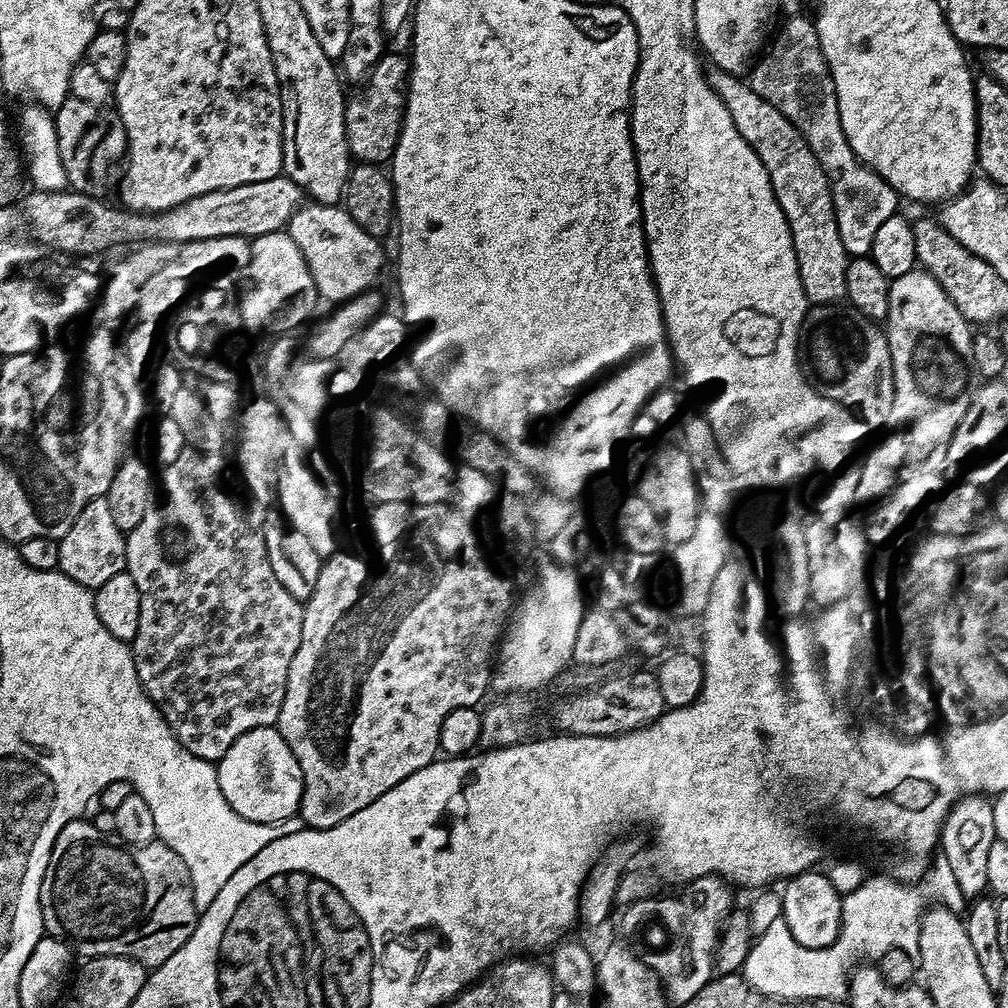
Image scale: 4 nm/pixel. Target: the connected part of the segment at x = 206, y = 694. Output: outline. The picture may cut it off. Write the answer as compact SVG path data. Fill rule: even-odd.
M185 391L174 409L182 427L188 432L188 439L193 445L197 444L204 452L189 451L179 456L172 464L163 465L158 476L158 499L148 505L142 522L134 526L132 532L127 533L126 562L127 572L134 578L138 585L140 595L140 613L138 614L138 634L130 642L134 666L138 670L138 678L142 682L144 692L154 702L154 706L166 718L170 730L194 754L203 760L213 762L220 761L230 750L230 746L246 730L266 728L275 725L282 698L286 694L286 678L290 670L290 662L294 662L294 650L298 650L298 642L302 642L302 618L304 617L304 604L294 598L294 594L286 591L286 586L274 578L274 569L270 566L270 558L266 554L266 538L264 526L266 515L260 509L260 504L255 495L250 494L239 471L228 465L224 456L215 456L212 452L220 452L224 448L225 425L212 415L211 410L204 405L204 399L195 391Z

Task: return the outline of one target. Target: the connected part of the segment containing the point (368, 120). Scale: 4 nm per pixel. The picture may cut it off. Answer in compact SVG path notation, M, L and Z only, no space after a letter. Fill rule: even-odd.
M385 51L367 80L359 85L356 93L347 97L344 105L344 121L346 122L346 138L348 151L361 164L387 165L391 161L396 143L400 137L400 124L404 120L404 103L408 100L408 70L410 60L400 52Z

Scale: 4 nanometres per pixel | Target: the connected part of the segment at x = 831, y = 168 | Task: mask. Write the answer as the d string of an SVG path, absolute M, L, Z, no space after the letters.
M789 15L780 33L771 37L762 55L751 65L750 83L754 94L762 94L770 106L778 106L794 122L798 134L806 138L806 146L814 150L814 158L818 158L832 191L838 235L849 257L868 256L878 226L886 218L897 215L898 193L873 168L858 159L850 142L846 142L834 82L818 42L815 23L800 15Z

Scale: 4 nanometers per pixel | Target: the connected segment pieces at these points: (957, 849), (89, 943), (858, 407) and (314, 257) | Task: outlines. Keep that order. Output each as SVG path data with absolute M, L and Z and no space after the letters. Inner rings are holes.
M969 794L952 803L940 827L938 852L946 858L954 874L954 882L958 882L958 890L964 897L979 897L987 889L986 861L990 846L996 840L994 810L992 800L987 795Z
M84 818L62 826L54 842L40 891L40 909L45 933L65 940L69 948L79 955L81 952L81 957L121 956L136 960L148 970L166 962L184 945L194 934L198 919L190 870L170 846L153 842L125 847Z
M817 304L809 307L800 324L798 359L808 383L817 392L847 408L857 419L863 420L869 429L880 430L887 425L890 406L894 402L894 370L885 329L877 321L867 320L857 308L851 306Z
M305 203L297 208L296 213L288 220L286 231L288 236L294 240L294 246L298 246L298 250L302 252L302 258L306 260L306 266L316 283L317 293L323 299L325 296L328 300L343 302L369 291L375 285L372 283L379 278L380 271L384 268L384 252L380 249L381 241L362 226L358 226L358 222L354 222L354 218L350 218L350 214L342 206Z

